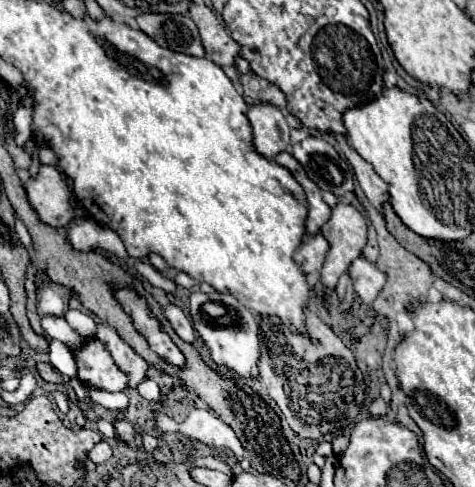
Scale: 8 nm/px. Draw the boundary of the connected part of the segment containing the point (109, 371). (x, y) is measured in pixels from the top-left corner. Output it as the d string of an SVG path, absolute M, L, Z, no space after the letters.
M92 338L80 350L74 350L74 356L78 364L78 378L88 382L88 386L118 392L128 384L128 376L112 362L110 354L96 338Z

